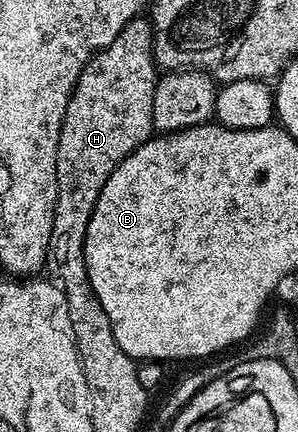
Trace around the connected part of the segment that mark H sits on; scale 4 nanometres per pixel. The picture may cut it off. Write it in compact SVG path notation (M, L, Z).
M139 17L130 20L128 25L124 25L116 41L112 41L112 45L108 45L103 51L97 51L86 62L86 68L82 70L72 89L68 109L64 113L60 145L56 149L56 217L52 217L52 241L48 245L45 270L58 274L56 279L62 291L66 297L72 297L76 305L90 303L94 295L92 285L88 281L84 241L88 233L88 221L100 197L100 189L104 189L108 177L112 177L116 165L120 165L124 157L128 157L141 143L147 143L155 134L152 121L152 101L156 82L153 50L154 31L150 28L149 18Z

